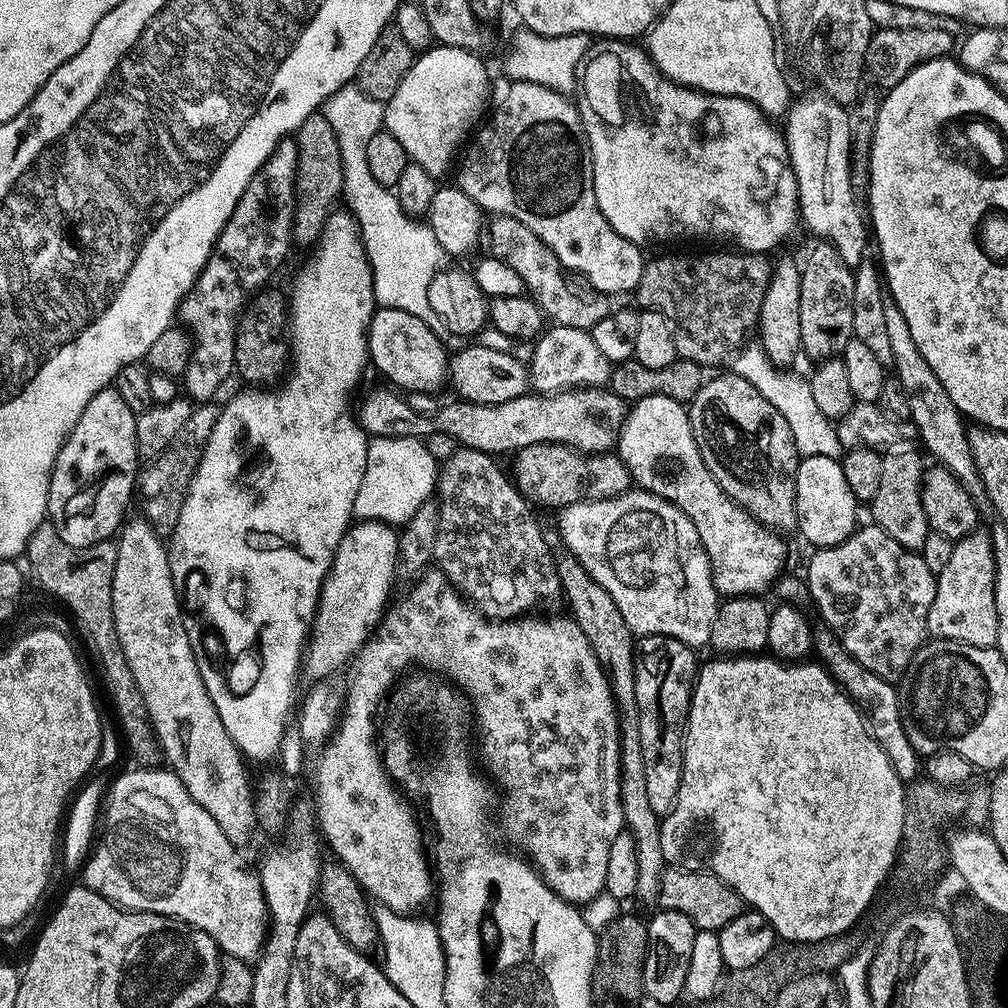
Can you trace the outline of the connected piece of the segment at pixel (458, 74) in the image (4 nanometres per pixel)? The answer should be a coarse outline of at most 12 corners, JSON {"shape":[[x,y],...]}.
{"shape":[[467,48],[427,49],[386,101],[384,128],[443,177],[484,112]]}

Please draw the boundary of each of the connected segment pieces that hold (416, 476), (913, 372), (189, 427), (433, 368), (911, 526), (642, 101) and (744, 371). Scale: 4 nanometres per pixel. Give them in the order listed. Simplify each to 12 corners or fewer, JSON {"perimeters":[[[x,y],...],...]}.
{"perimeters":[[[374,436],[352,515],[404,526],[437,488],[423,439]],[[885,299],[894,376],[933,461],[977,506],[988,495],[965,417],[896,303]],[[221,405],[193,407],[139,473],[157,534],[171,537]],[[377,307],[368,355],[389,385],[435,393],[445,341],[406,310]],[[908,438],[883,449],[871,519],[919,550],[926,463]],[[616,42],[578,107],[622,238],[768,254],[783,135]],[[756,342],[731,371],[790,426],[801,457],[837,458],[833,421],[803,375],[781,370]]]}

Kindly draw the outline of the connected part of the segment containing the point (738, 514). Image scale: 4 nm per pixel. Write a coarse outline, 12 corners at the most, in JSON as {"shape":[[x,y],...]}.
{"shape":[[635,401],[620,461],[694,522],[721,597],[771,589],[784,544],[706,470],[688,408]]}

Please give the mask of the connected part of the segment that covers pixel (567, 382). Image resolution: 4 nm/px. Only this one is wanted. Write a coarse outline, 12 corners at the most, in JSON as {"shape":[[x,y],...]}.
{"shape":[[552,326],[535,341],[537,393],[595,389],[610,362],[591,331]]}

